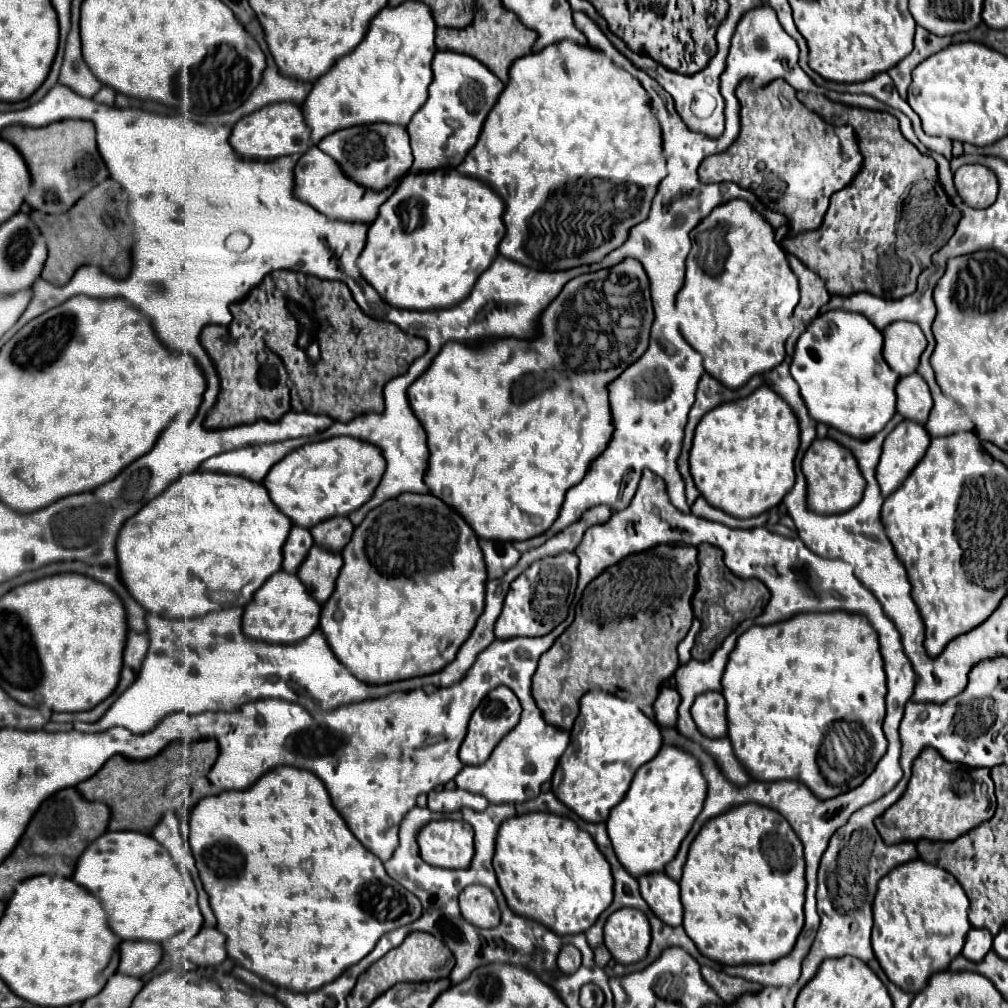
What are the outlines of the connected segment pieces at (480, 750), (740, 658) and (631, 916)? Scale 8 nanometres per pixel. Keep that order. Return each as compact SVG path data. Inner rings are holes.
M497 687L493 691L487 693L487 697L481 701L481 705L473 711L471 721L469 721L469 731L467 737L459 749L459 759L465 765L481 765L489 759L491 751L495 749L495 745L503 739L503 735L507 735L517 723L519 723L519 715L521 715L521 705L519 699L515 697L515 693L509 687Z
M831 611L799 613L773 625L753 625L729 655L723 675L729 737L735 755L757 781L797 779L819 799L829 799L861 785L887 753L883 733L885 671L877 633L865 615Z
M623 907L609 915L605 923L605 945L617 963L637 963L647 955L651 925L643 911Z

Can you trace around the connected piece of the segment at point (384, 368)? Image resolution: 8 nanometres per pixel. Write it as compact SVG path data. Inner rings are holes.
M295 271L269 273L245 299L231 305L231 313L237 319L243 317L251 321L253 331L261 331L265 345L283 359L289 373L293 411L325 413L343 423L363 413L383 413L385 383L407 373L409 365L427 351L425 339L407 335L395 323L367 317L345 283ZM289 301L297 303L311 317L313 335L321 347L321 361L315 365L307 359L305 351L297 347L297 319L287 307Z

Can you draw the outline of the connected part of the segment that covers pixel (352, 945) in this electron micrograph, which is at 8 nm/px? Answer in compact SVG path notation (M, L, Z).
M275 767L275 769L267 771L263 777L259 777L257 783L253 783L245 791L225 791L225 793L219 793L219 795L205 797L197 803L195 811L191 813L189 825L191 825L189 837L193 837L193 841L189 841L189 843L191 843L191 849L193 849L195 861L197 861L197 869L199 869L203 887L205 887L207 895L209 895L209 901L211 901L211 909L217 917L217 927L227 937L229 957L235 959L245 969L269 979L271 983L275 983L279 987L299 991L299 993L315 991L315 989L323 987L325 983L335 981L345 969L349 969L359 959L363 959L375 947L375 943L379 941L381 935L385 935L385 933L389 933L397 927L409 925L411 921L421 917L419 899L411 891L407 891L403 885L393 881L387 875L381 859L375 857L369 849L365 849L361 845L361 841L347 827L345 819L333 807L331 797L327 793L323 781L311 771L297 769L297 767Z

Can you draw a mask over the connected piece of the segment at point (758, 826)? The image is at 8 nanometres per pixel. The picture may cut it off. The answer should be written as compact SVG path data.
M743 803L719 817L711 817L689 847L687 863L683 865L681 901L685 907L683 927L695 941L697 949L723 965L741 963L771 963L785 957L803 929L805 903L805 859L803 845L787 819L775 809Z

